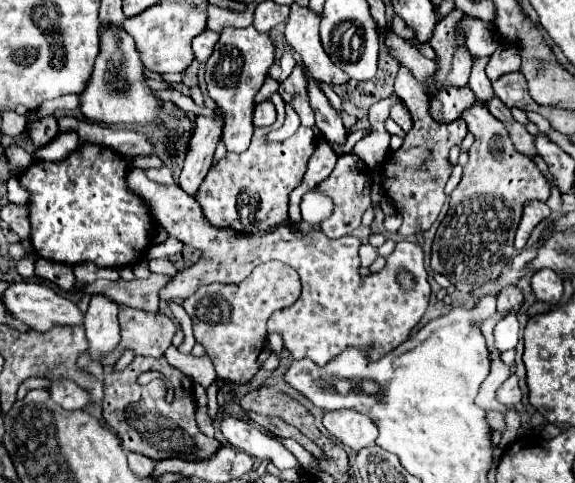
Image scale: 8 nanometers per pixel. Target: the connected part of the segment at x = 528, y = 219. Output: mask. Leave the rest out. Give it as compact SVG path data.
M529 201L529 203L525 205L525 213L523 213L523 219L521 219L519 229L517 229L517 235L515 235L515 249L517 249L517 251L521 251L521 249L525 247L525 243L527 243L527 239L529 239L531 231L533 231L543 219L547 219L549 215L551 215L549 207L547 207L545 203L541 203L541 201Z

